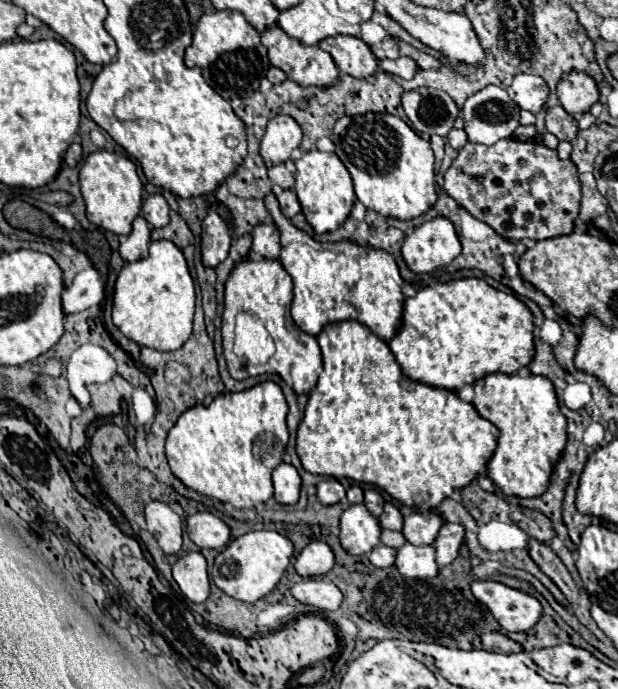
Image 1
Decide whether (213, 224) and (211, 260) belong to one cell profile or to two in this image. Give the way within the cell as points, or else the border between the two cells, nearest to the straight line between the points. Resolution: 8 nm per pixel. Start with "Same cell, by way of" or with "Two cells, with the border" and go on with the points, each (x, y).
Same cell, by way of (214, 242)

